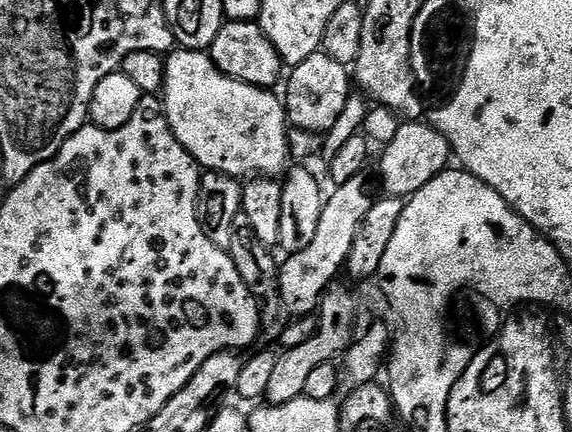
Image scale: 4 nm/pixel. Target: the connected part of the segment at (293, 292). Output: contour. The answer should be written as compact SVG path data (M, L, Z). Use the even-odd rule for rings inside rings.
M362 175L338 185L334 189L335 193L326 197L313 242L309 242L305 250L290 253L286 257L287 261L282 261L277 297L292 312L292 317L310 317L316 311L323 293L336 283L335 275L344 271L349 250L353 250L353 238L357 238L357 230L361 230L365 214L369 214L373 203L372 197L367 197L367 179L366 175Z

